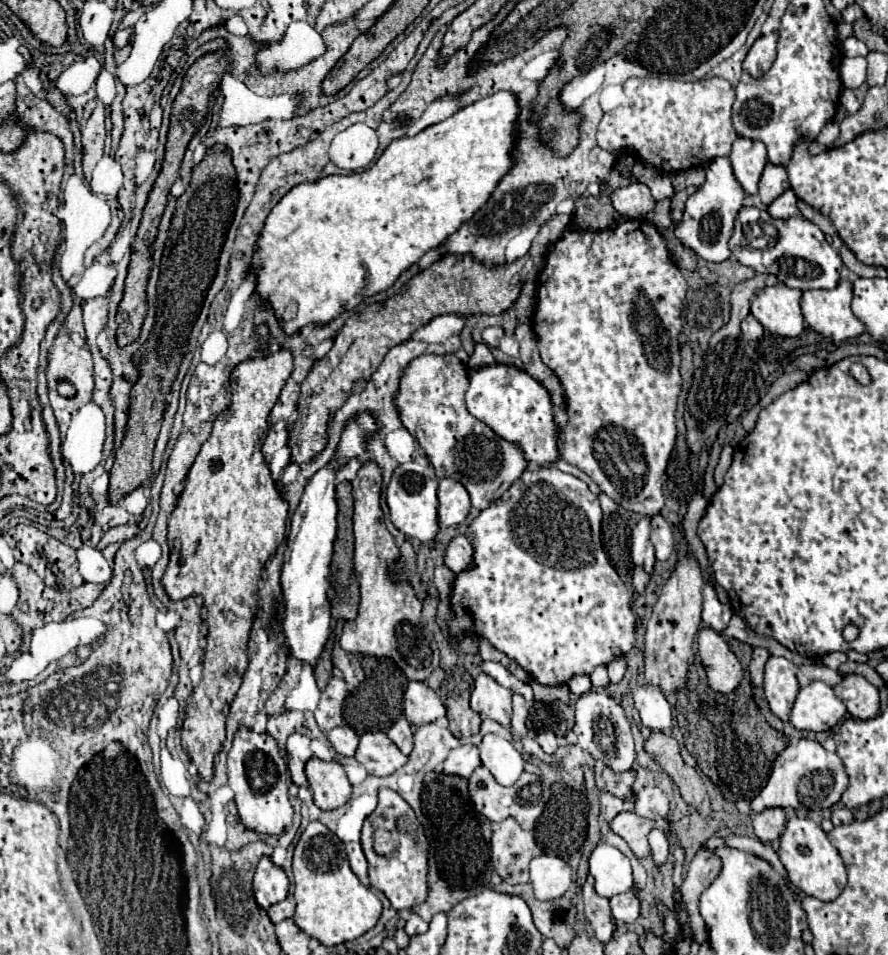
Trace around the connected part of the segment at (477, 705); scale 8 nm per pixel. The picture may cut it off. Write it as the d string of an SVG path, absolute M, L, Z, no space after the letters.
M479 674L471 692L471 708L501 726L511 726L511 690L499 686L487 674Z

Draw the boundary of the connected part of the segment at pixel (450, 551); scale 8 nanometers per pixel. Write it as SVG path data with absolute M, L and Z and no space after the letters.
M453 536L445 548L445 558L443 558L445 566L457 574L471 566L471 558L473 558L473 548L469 540L465 536Z

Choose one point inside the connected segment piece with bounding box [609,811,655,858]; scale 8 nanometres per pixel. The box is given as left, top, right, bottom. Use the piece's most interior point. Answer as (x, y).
(634, 829)

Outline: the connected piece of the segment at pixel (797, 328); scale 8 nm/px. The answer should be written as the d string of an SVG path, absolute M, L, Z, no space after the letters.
M779 284L773 288L763 288L755 294L751 302L751 314L763 324L765 330L779 334L783 338L791 338L803 332L803 314L801 314L799 302L801 302L801 290L793 290L793 288L787 288L785 284Z

